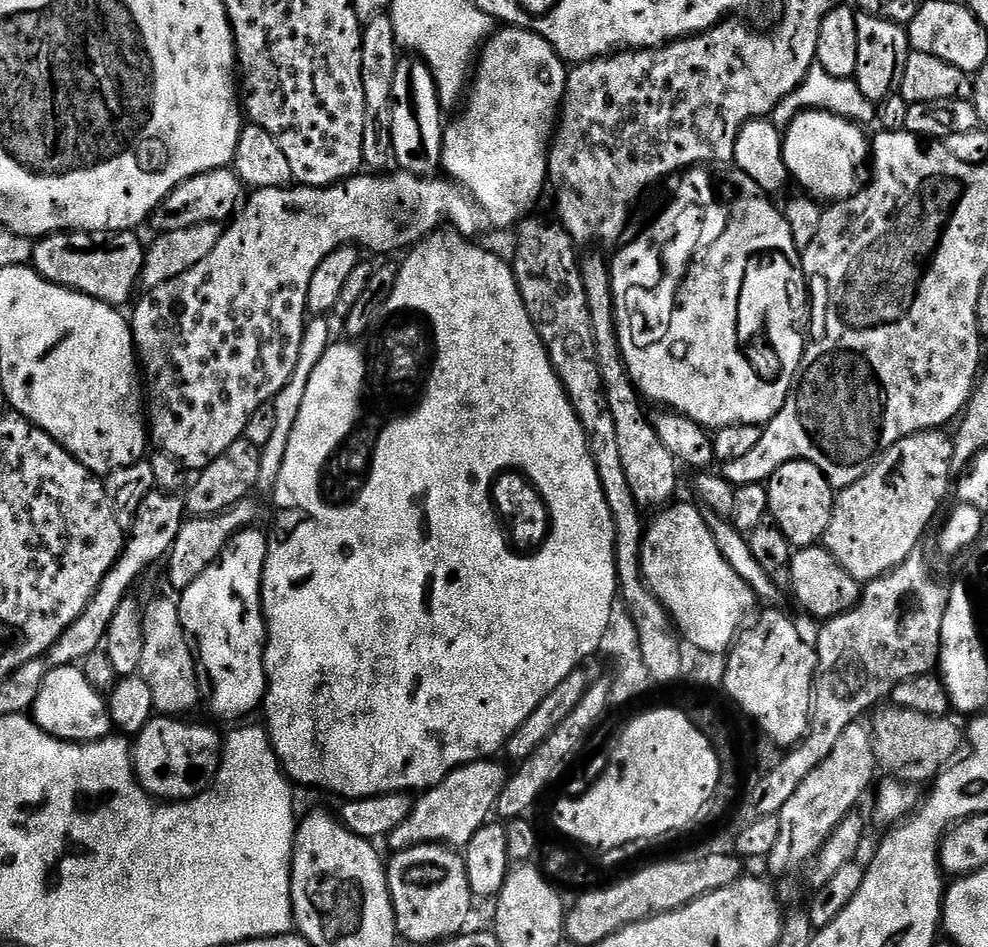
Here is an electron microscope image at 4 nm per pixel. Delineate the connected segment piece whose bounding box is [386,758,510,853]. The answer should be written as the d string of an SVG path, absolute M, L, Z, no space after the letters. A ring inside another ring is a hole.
M485 758L475 760L469 764L463 764L461 768L455 768L453 772L442 782L438 782L433 788L423 793L421 800L417 799L410 810L410 818L398 826L386 837L386 844L392 847L393 853L401 852L407 848L413 848L415 844L443 844L457 850L463 849L478 834L478 830L489 823L490 817L495 813L496 803L506 786L510 775L509 769L504 769L499 764L499 759Z

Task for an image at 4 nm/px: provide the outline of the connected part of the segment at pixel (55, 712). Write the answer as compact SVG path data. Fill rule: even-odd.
M62 666L45 674L38 690L34 719L43 732L69 742L103 740L113 731L107 699L87 681L80 666Z

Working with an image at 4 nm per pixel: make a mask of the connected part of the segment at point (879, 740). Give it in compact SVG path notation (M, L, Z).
M881 707L871 717L870 731L876 767L881 773L888 772L884 774L891 779L917 786L923 785L923 781L929 783L967 749L965 733L963 736L949 717L918 714L918 710L909 708L887 707Z

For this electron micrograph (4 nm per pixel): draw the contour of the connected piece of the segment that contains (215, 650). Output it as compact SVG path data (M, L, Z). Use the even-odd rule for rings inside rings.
M259 527L243 528L222 550L222 554L190 586L179 593L178 603L184 629L194 641L199 663L212 679L212 708L224 720L236 720L259 709L268 693L268 679L264 669L264 642L268 638L268 627L264 624L264 608L260 604L260 587L264 563L268 553L268 536L259 532Z

